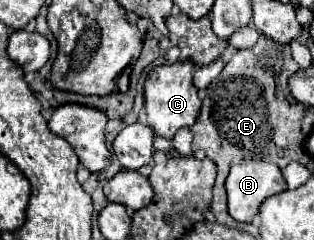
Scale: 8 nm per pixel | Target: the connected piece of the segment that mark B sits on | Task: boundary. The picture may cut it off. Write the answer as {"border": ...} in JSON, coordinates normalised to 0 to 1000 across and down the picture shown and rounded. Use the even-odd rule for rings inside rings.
{"border":[[[771,667],[732,692],[720,742],[726,892],[758,925],[803,925],[822,892],[822,858],[873,808],[911,792],[898,717],[866,675]]]}

